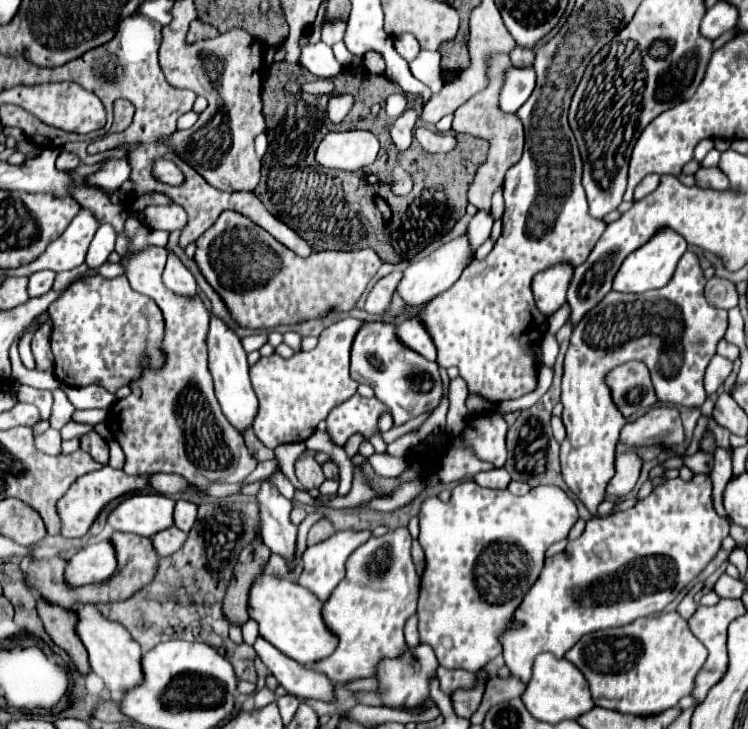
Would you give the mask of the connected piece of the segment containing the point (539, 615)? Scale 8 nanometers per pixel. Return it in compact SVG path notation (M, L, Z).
M708 473L692 475L690 481L680 477L666 479L654 487L648 497L636 501L632 509L608 517L592 517L578 539L570 541L562 553L546 559L538 581L516 609L516 619L524 625L502 637L506 667L514 677L526 683L532 679L536 655L552 653L562 659L564 653L586 633L624 627L640 617L660 613L716 557L722 541L728 537L728 529L730 521L720 517L712 505L712 479Z

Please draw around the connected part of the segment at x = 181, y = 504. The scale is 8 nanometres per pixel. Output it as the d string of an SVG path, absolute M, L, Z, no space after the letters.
M178 499L176 501L176 509L174 509L174 525L182 531L190 531L194 527L194 521L196 521L196 515L198 515L198 507L190 501L184 501L184 499Z

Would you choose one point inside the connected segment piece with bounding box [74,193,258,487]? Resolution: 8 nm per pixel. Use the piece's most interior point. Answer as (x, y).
(171, 422)

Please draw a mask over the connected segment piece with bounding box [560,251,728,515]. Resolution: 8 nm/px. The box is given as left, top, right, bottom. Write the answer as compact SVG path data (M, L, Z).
M686 251L676 267L674 277L666 287L646 291L642 295L626 295L626 293L610 291L608 297L600 301L598 309L592 309L572 331L570 347L564 359L564 375L562 375L562 405L564 405L562 421L566 425L566 439L562 441L560 447L560 463L562 463L562 475L566 485L578 495L578 499L588 507L592 515L596 513L600 501L604 499L606 485L614 475L614 449L618 443L618 435L616 435L614 405L584 405L584 399L600 399L610 393L610 387L606 385L606 375L614 367L626 361L642 361L648 365L652 373L656 395L662 403L700 407L706 401L704 385L702 385L706 365L716 353L716 343L724 337L728 327L728 311L710 307L704 297L704 287L706 287L706 277L702 273L700 259L696 253Z

